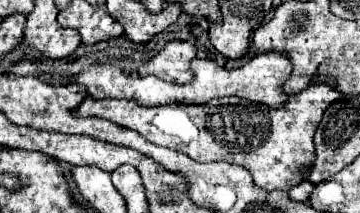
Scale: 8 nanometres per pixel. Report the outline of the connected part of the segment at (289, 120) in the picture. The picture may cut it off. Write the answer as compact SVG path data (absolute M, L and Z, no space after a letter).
M312 85L290 97L290 103L270 109L254 101L238 97L216 99L204 105L166 103L144 107L134 99L94 99L86 97L74 117L102 117L120 127L140 133L150 143L186 153L200 163L228 161L250 171L254 183L266 191L292 189L304 179L304 171L314 165L314 133L326 111L326 107L338 99L344 99L336 89L328 85Z

